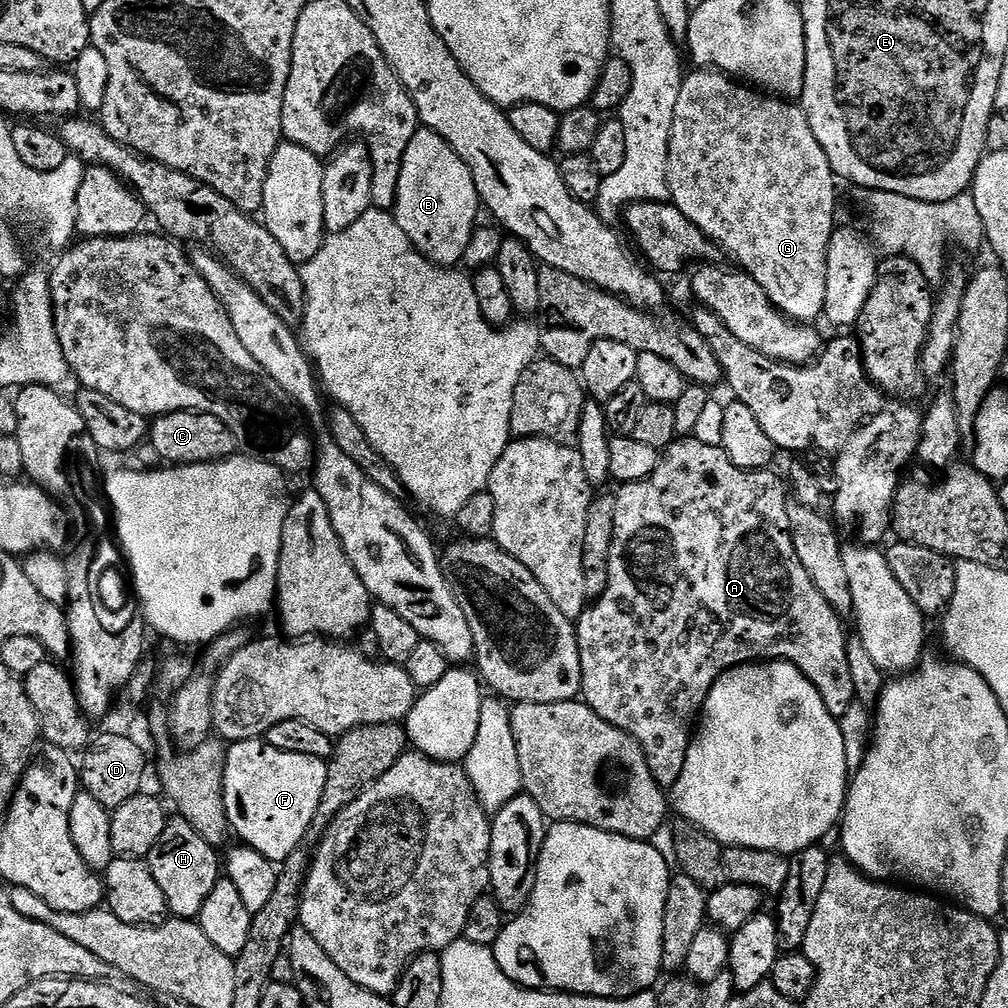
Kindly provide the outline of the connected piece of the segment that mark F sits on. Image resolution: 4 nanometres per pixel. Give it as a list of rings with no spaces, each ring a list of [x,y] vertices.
[[[267,739],[238,740],[229,743],[224,758],[224,805],[228,815],[228,827],[241,836],[249,848],[258,850],[267,860],[283,862],[305,843],[308,828],[312,825],[318,802],[322,802],[322,790],[326,790],[328,766],[325,761],[310,758],[306,754],[286,754],[286,750],[274,750]]]

